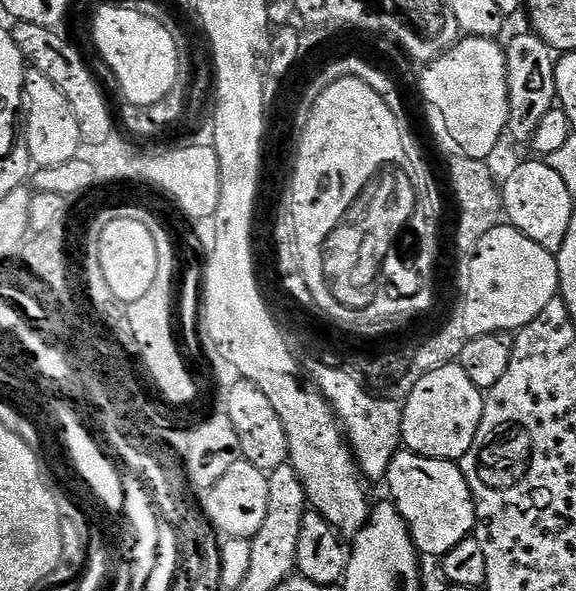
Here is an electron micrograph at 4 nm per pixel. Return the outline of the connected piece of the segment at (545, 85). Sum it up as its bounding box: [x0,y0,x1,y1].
[504,30,558,141]

